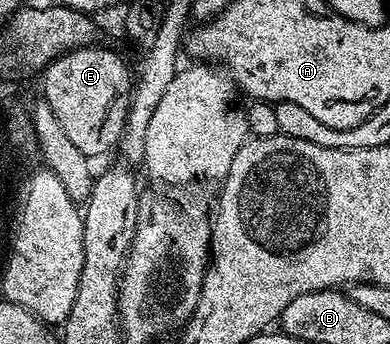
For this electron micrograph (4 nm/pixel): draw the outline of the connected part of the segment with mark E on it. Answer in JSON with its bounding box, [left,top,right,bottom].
[41,43,133,159]

